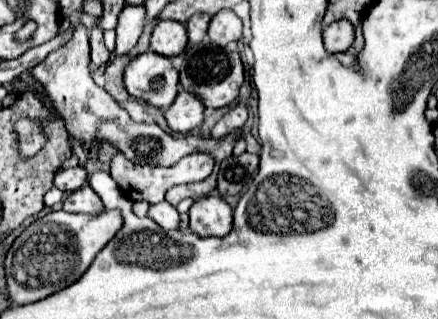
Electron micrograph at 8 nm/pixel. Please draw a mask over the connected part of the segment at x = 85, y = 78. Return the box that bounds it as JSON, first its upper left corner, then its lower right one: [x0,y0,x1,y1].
[32,16,242,166]

